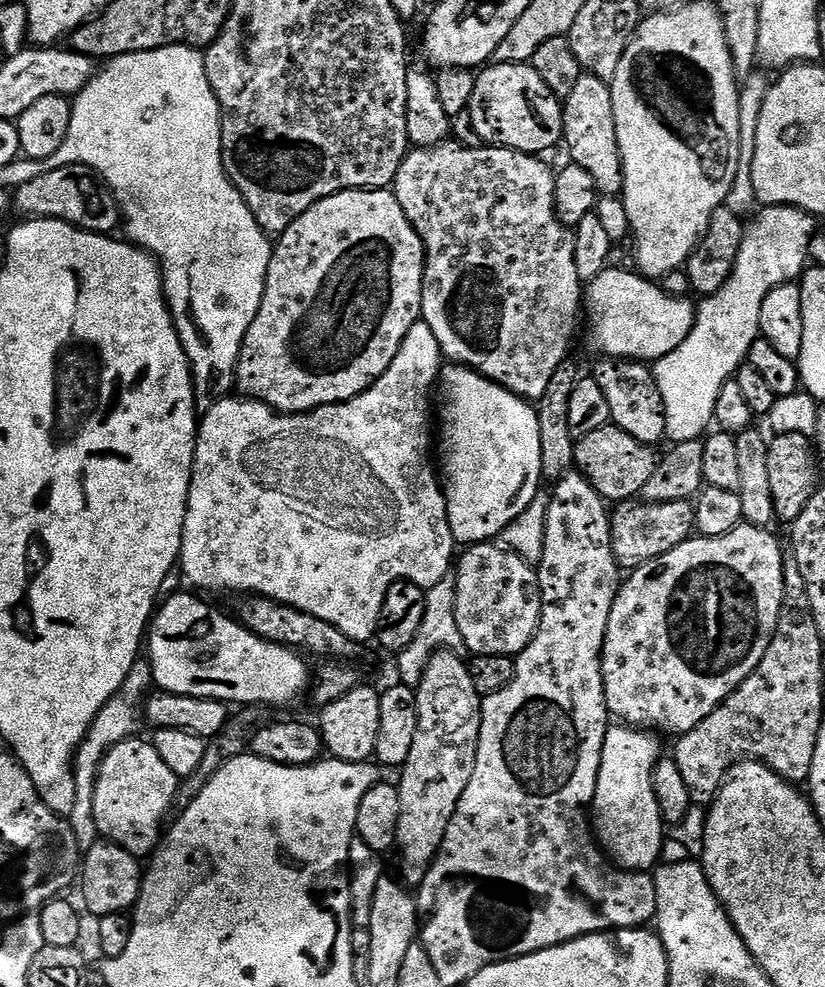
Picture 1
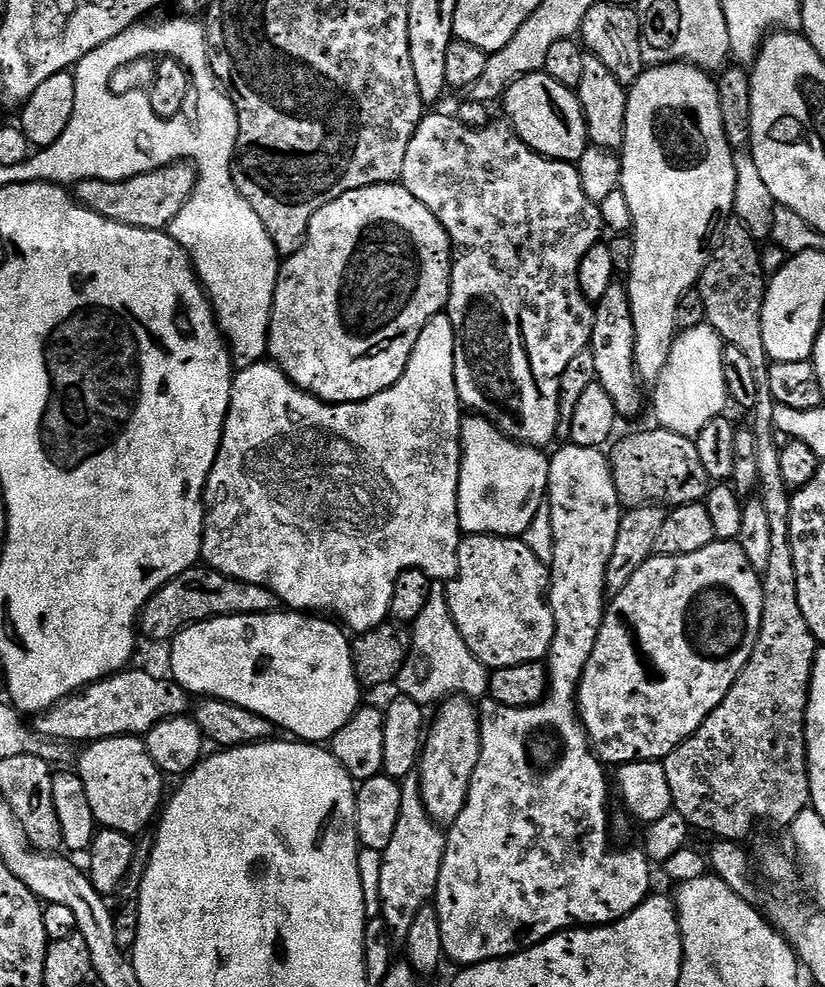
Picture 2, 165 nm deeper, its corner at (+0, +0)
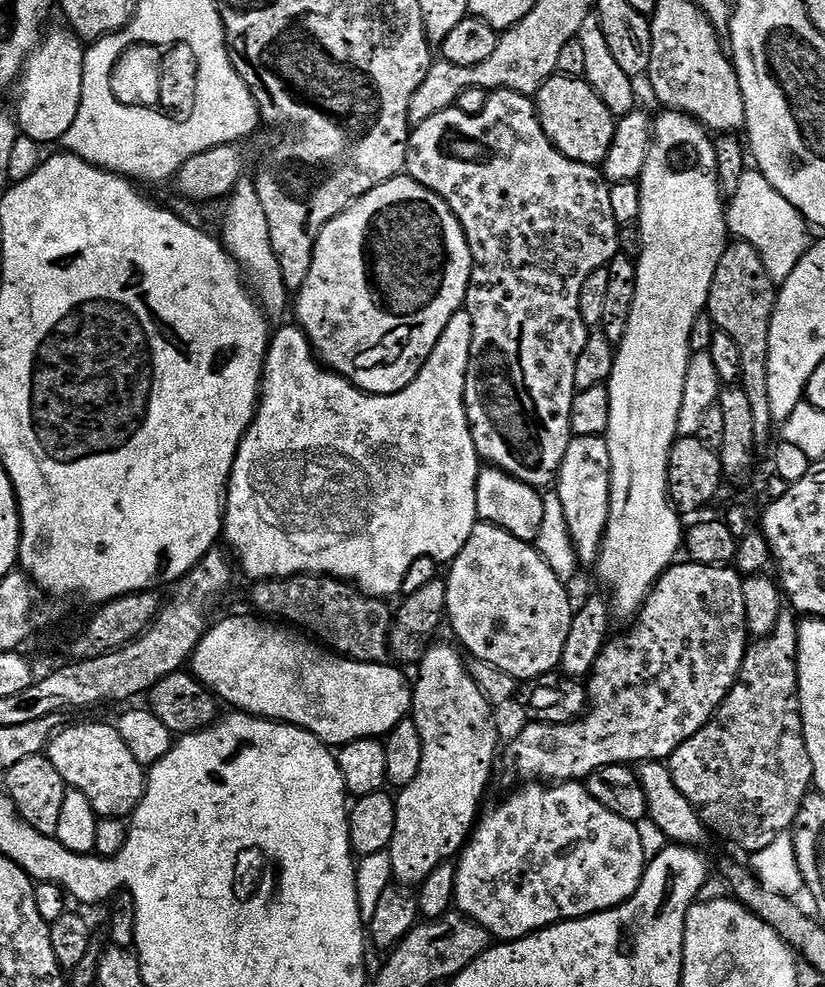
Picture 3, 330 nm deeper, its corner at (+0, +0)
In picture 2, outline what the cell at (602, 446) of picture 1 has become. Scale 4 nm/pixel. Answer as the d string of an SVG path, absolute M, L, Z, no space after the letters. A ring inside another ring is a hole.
M652 426L649 432L622 436L611 445L610 463L614 486L625 509L654 504L673 510L684 504L701 503L708 495L710 481L706 466L702 466L702 452L693 437L674 434L659 426Z

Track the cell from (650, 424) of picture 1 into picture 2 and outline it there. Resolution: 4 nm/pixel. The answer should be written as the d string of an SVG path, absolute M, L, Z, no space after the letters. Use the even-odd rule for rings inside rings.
M614 282L610 290L606 290L606 294L602 294L602 298L595 301L594 326L587 351L594 354L596 383L602 386L602 390L606 390L606 394L610 394L616 415L620 418L636 416L643 408L646 408L645 385L636 369L635 345L634 318L628 290L623 283Z

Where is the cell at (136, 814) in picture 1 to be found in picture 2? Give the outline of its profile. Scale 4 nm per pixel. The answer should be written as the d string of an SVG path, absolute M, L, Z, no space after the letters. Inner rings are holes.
M119 736L93 740L81 752L84 753L80 756L78 775L82 778L82 786L86 786L86 798L90 798L90 810L97 825L133 838L139 836L157 819L166 796L166 777L154 758L150 758L143 739L139 736Z

